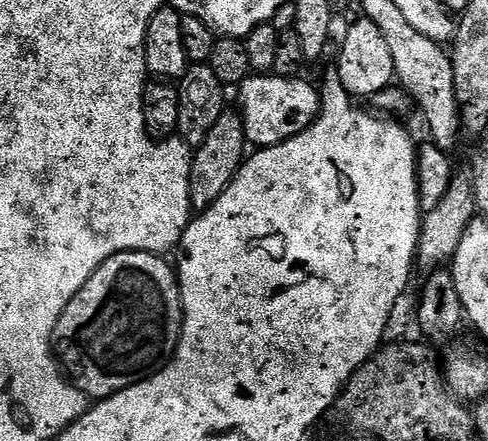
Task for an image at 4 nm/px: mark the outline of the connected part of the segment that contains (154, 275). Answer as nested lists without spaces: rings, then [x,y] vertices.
[[[117,253],[111,259],[104,261],[95,271],[95,275],[91,275],[91,279],[87,279],[87,283],[83,283],[83,287],[73,296],[71,303],[67,303],[57,324],[55,353],[59,358],[60,368],[67,374],[68,380],[76,385],[86,398],[114,397],[119,391],[137,385],[141,381],[146,381],[148,377],[158,373],[166,363],[173,360],[173,353],[177,349],[178,343],[181,342],[181,328],[185,322],[185,312],[181,310],[181,282],[177,279],[174,266],[172,264],[169,266],[165,260],[164,256],[156,253]]]

